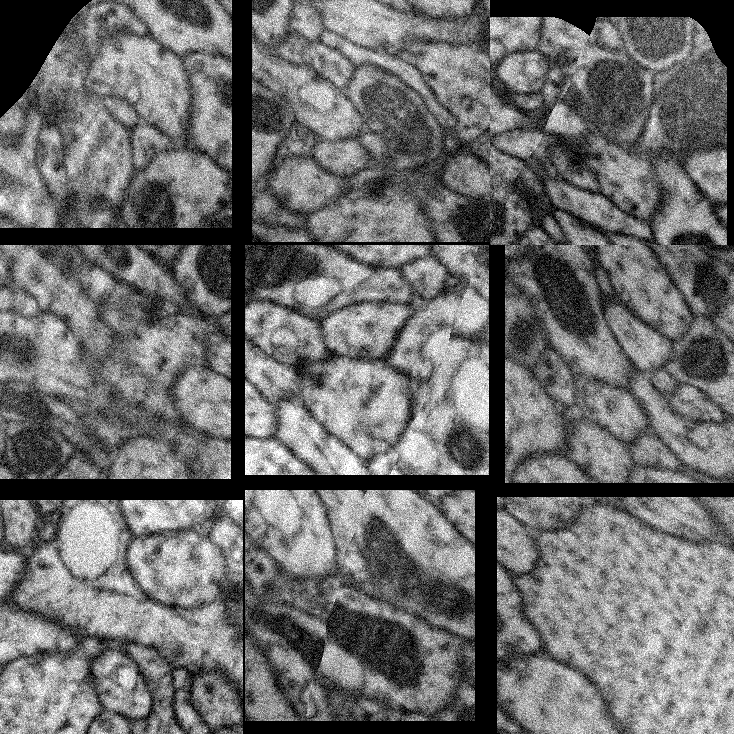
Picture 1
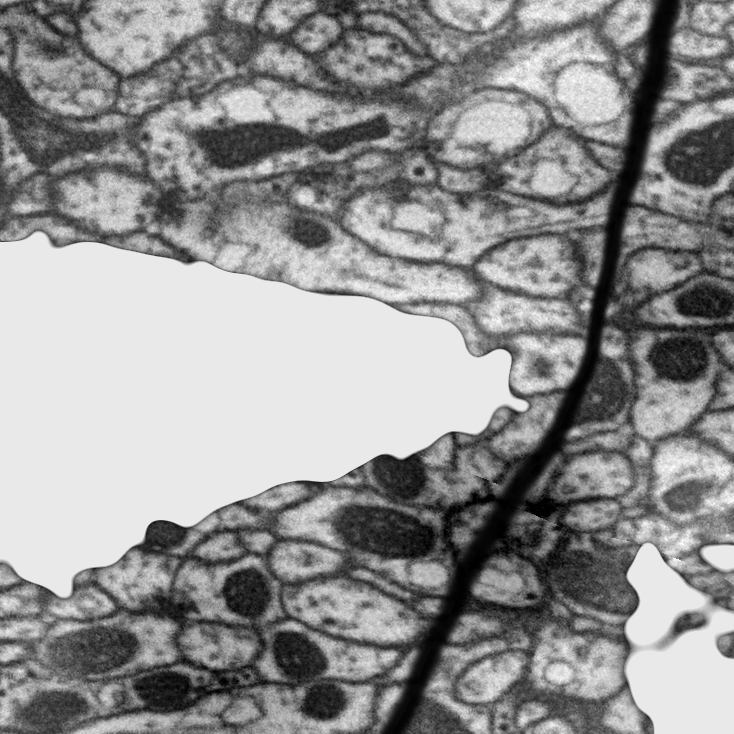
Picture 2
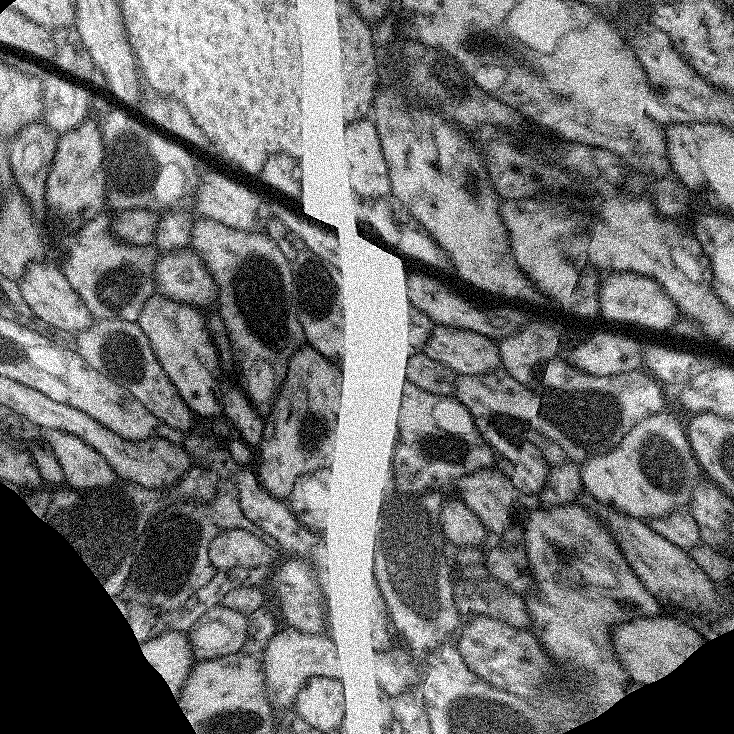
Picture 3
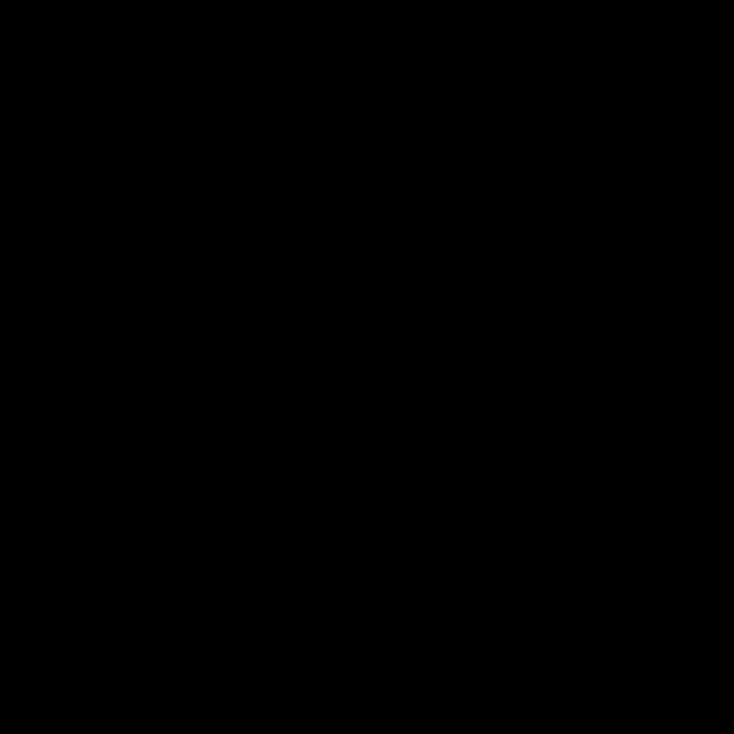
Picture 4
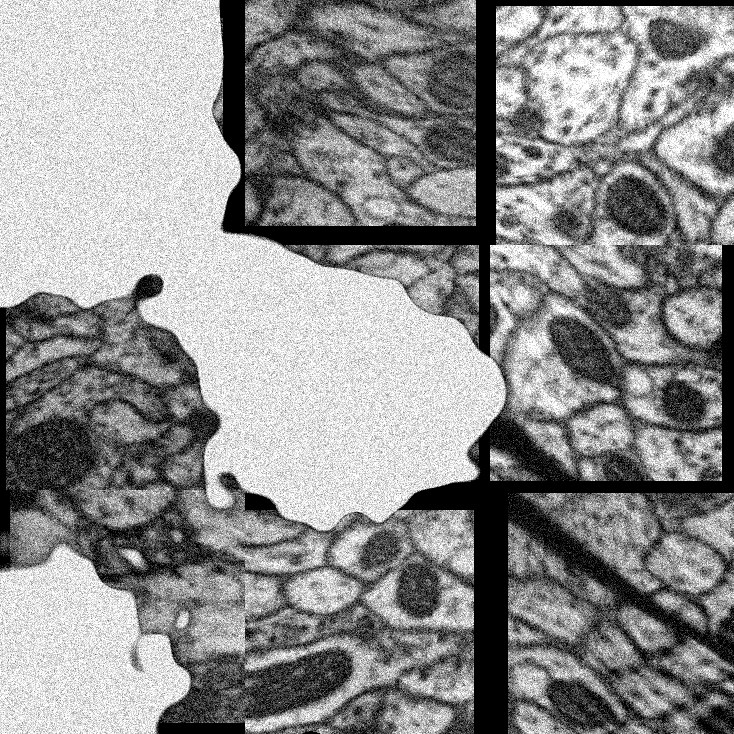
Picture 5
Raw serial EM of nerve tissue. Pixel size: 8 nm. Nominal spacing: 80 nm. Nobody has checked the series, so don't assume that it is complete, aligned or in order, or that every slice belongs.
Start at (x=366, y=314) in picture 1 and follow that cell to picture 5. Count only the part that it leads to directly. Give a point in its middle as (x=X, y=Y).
(x=610, y=427)

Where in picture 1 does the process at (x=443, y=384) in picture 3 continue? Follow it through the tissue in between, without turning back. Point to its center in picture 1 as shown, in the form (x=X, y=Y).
(x=430, y=276)

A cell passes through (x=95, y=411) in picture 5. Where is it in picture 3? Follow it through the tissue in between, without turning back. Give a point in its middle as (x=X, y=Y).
(x=233, y=548)

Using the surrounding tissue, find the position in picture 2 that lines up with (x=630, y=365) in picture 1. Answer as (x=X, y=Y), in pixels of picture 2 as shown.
(x=304, y=533)

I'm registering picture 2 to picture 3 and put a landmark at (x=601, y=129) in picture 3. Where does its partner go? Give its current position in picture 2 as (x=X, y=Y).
(x=351, y=143)

